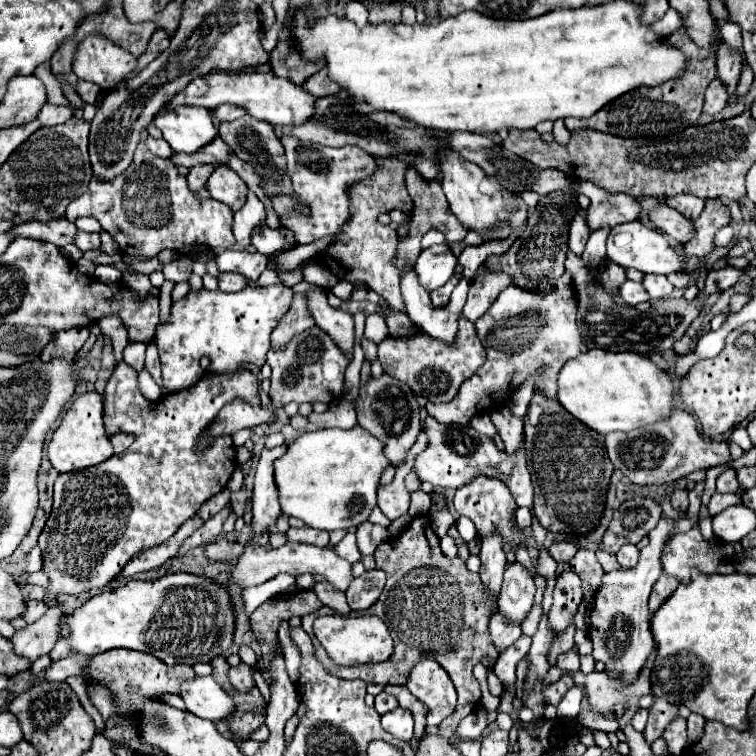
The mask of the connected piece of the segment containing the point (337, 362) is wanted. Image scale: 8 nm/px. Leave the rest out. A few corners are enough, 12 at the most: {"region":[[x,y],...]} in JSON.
{"region":[[322,328],[268,352],[272,406],[334,402],[348,358]]}

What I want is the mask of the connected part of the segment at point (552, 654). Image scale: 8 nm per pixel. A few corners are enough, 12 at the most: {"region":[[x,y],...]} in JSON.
{"region":[[574,621],[562,635],[554,637],[548,653],[551,666],[557,657],[575,646]]}

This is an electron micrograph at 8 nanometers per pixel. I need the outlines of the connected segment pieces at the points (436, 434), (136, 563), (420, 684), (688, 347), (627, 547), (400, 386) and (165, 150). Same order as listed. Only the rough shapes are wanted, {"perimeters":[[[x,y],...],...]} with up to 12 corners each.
{"perimeters":[[[426,416],[414,472],[436,488],[476,476],[504,482],[530,508],[524,444],[514,452],[470,426]],[[198,514],[172,538],[136,554],[120,576],[130,578],[162,566],[204,520]],[[420,660],[406,686],[440,726],[456,708],[456,690],[436,660]],[[696,330],[674,342],[676,354],[688,354],[696,346]],[[624,544],[618,550],[618,564],[632,568],[638,564],[638,548]],[[382,374],[360,388],[358,424],[396,466],[416,442],[420,406]],[[148,136],[146,144],[156,156],[170,158],[174,154],[164,138]]]}

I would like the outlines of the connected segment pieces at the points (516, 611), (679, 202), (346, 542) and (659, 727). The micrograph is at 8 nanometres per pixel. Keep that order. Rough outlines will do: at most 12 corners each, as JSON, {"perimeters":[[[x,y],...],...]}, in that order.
{"perimeters":[[[506,564],[500,614],[520,626],[534,606],[534,578]],[[680,194],[666,202],[690,220],[704,210],[704,200]],[[346,534],[336,546],[342,558],[350,564],[362,560],[356,546],[356,536]],[[654,698],[644,738],[654,742],[678,718],[678,706],[666,698]]]}

